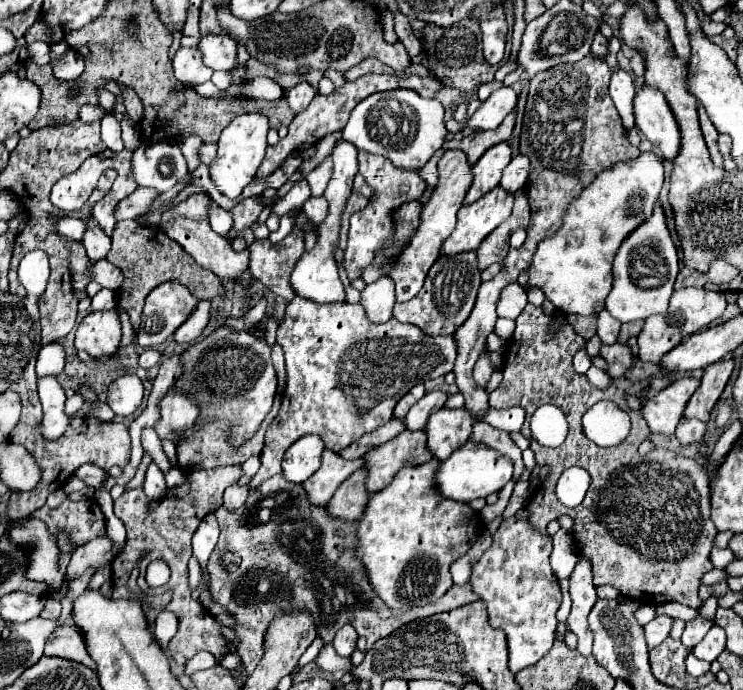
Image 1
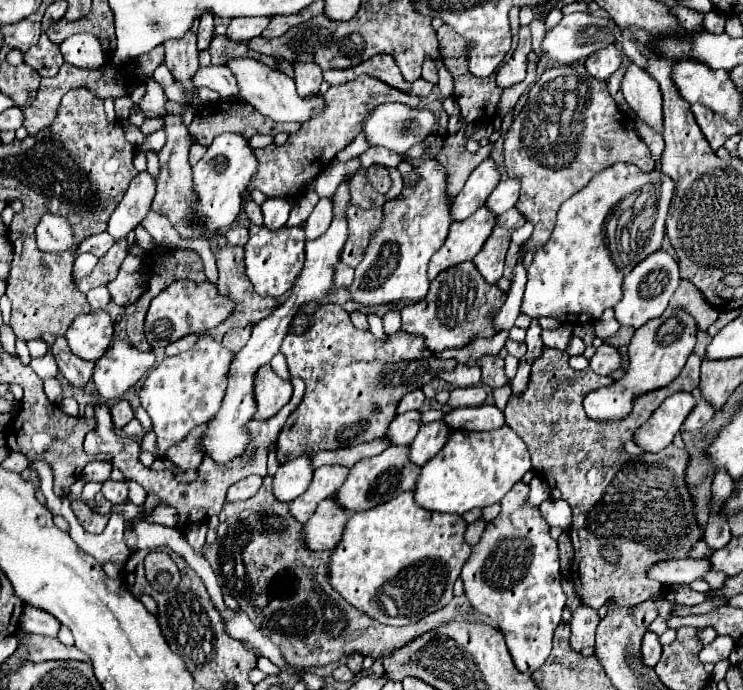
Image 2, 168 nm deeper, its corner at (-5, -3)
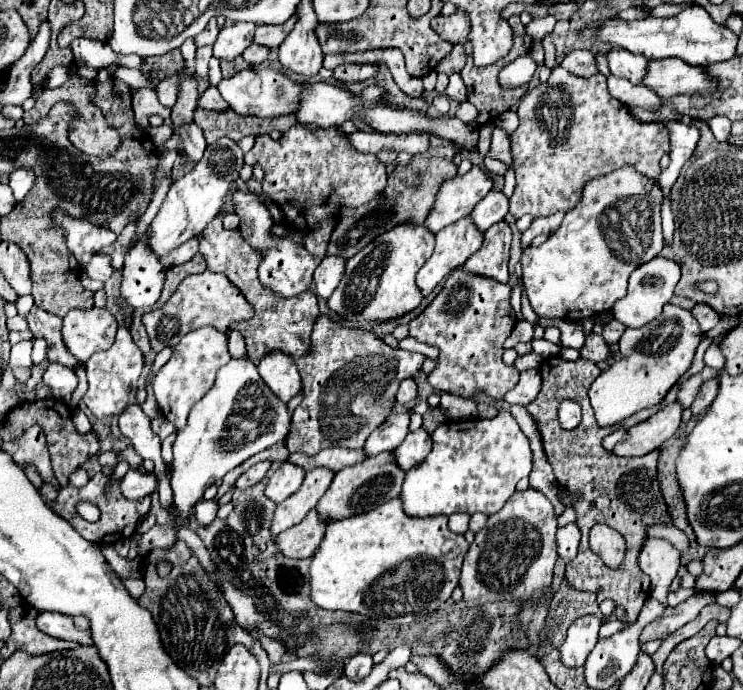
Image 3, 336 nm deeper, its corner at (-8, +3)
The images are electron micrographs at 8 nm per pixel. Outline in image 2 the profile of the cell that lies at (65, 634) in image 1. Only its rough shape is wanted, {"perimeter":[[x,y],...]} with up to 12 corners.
{"perimeter":[[50,636],[28,638],[28,658],[82,660],[90,658],[76,646]]}

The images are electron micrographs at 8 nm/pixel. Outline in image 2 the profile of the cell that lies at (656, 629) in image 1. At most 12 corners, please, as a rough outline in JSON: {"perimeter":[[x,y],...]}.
{"perimeter":[[646,632],[642,658],[656,666],[662,656],[662,644],[656,632]]}

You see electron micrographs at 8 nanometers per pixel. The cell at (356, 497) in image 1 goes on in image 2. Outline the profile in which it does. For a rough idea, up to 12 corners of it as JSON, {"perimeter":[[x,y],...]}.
{"perimeter":[[322,500],[304,524],[310,550],[332,550],[342,538],[348,512]]}

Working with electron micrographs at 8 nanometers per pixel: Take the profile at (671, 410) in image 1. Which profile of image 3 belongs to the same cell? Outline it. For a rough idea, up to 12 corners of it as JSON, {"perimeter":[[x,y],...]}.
{"perimeter":[[673,402],[629,428],[613,454],[645,456],[675,434],[683,408]]}

